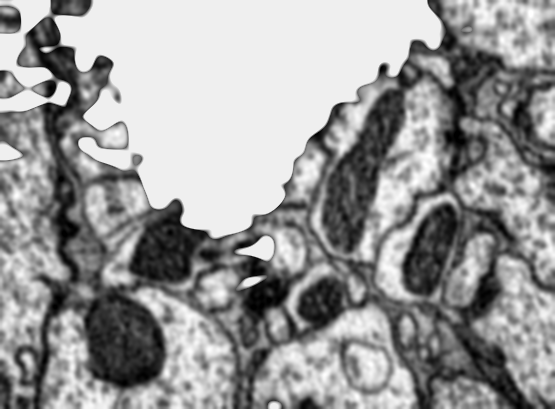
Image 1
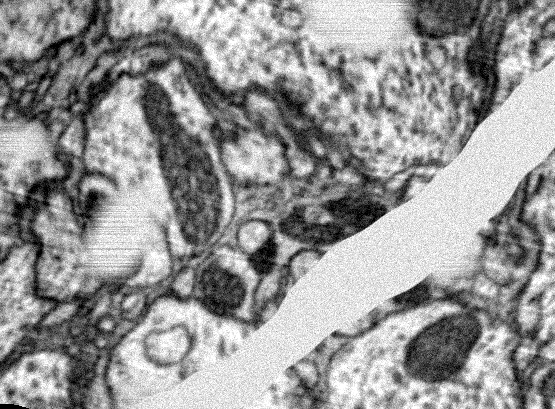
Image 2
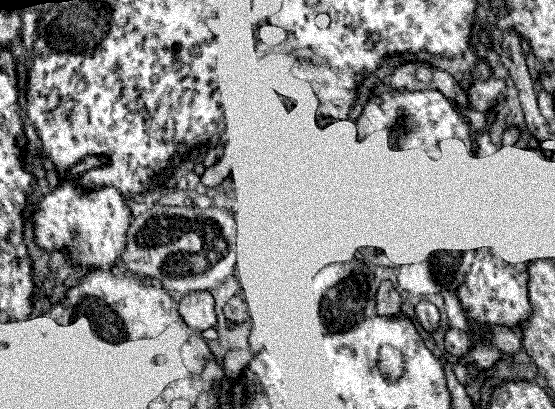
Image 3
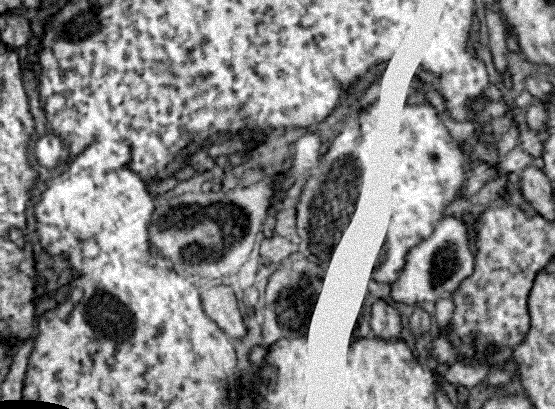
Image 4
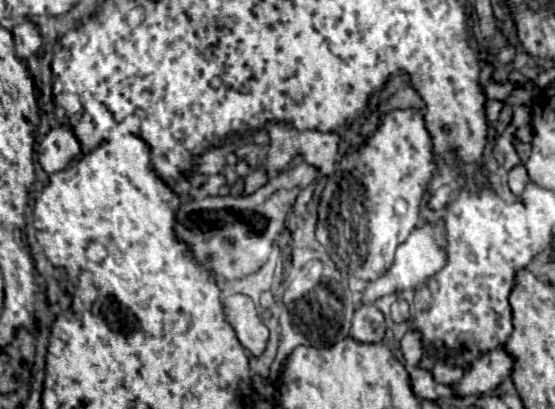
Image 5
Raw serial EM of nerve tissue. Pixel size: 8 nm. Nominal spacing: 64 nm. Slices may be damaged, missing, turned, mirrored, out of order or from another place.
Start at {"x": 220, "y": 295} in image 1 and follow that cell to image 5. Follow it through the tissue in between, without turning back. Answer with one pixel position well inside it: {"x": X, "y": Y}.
{"x": 253, "y": 334}

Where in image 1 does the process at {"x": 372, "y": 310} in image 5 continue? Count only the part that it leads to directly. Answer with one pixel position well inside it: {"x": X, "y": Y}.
{"x": 357, "y": 288}

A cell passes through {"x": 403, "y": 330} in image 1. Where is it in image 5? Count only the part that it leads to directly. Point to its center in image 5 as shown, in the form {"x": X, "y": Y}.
{"x": 400, "y": 310}

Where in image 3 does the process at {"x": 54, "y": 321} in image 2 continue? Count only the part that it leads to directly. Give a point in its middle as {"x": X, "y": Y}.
{"x": 508, "y": 341}

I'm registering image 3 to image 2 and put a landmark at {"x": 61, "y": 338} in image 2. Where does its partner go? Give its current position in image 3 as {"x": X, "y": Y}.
{"x": 497, "y": 363}

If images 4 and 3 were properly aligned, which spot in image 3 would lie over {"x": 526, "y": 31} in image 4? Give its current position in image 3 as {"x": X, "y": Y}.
{"x": 541, "y": 24}

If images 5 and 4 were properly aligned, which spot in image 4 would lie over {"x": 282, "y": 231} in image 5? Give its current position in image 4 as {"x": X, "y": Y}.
{"x": 265, "y": 226}

